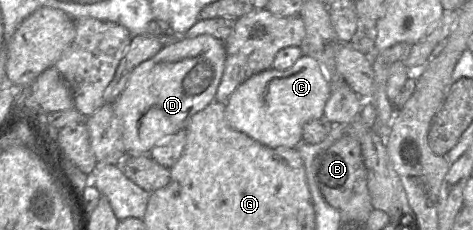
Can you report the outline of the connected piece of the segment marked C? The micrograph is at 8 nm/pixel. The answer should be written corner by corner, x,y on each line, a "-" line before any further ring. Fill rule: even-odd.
303,54
288,69
266,69
243,81
226,103
225,117
234,129
265,146
295,147
303,140
303,125
324,114
331,91
329,77
320,62

